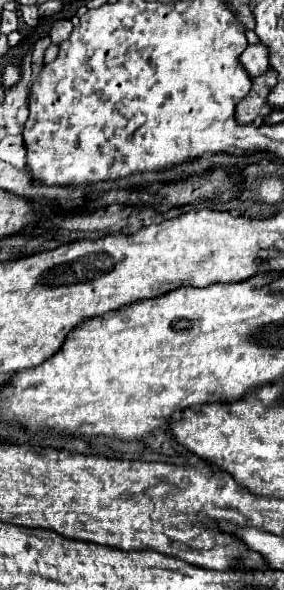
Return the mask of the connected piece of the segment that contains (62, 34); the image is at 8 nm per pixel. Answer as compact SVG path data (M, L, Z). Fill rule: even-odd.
M69 19L57 21L49 33L52 43L59 45L59 43L66 41L72 30L73 24Z

